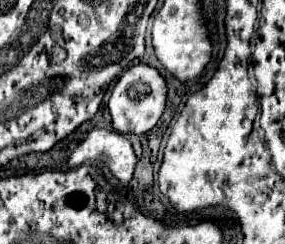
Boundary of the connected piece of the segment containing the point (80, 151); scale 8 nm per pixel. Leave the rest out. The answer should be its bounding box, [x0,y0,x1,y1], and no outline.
[68,129,136,185]

